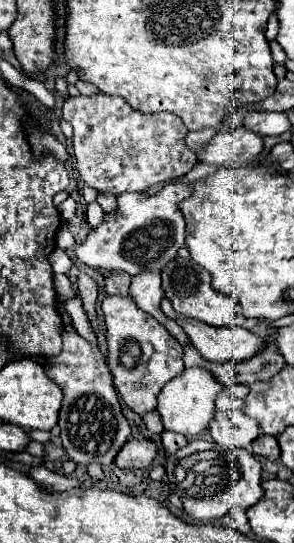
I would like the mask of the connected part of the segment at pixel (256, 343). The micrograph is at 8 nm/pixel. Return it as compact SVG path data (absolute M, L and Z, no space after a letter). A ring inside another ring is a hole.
M164 297L160 309L166 317L174 319L190 337L190 343L200 351L200 355L208 361L224 363L224 361L244 361L254 357L264 341L258 333L240 327L210 327L206 323L198 323L196 319L186 319L184 315L174 313L170 301Z

